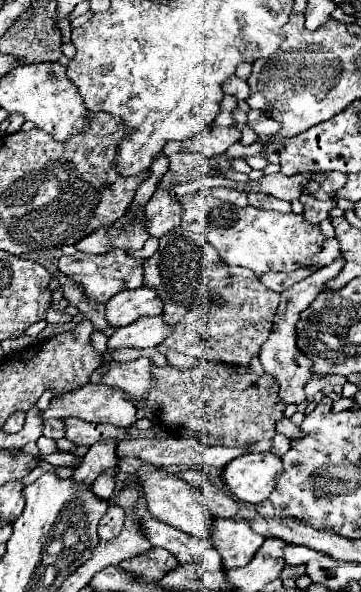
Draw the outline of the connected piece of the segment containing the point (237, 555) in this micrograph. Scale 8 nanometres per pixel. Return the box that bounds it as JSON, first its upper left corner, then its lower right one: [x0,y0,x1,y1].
[205,519,265,569]

